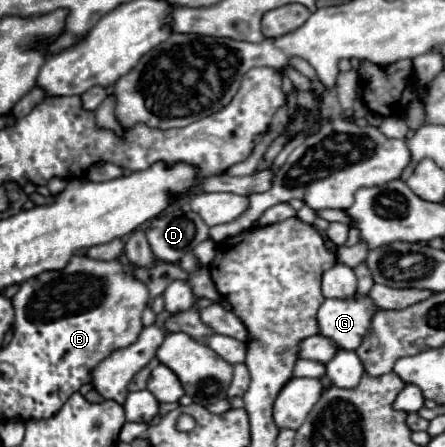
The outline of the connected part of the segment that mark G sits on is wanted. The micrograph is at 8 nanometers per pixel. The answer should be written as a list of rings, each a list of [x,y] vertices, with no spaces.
[[[369,296],[349,300],[325,300],[317,312],[319,334],[341,350],[357,350],[371,326],[377,306]]]

